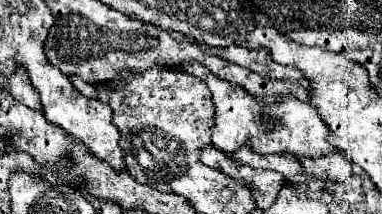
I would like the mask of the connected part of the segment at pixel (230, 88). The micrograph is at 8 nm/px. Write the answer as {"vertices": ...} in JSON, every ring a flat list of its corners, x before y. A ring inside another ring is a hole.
{"vertices":[[188,62,182,64,178,70,198,76,204,80,212,92,214,102,214,126,212,126,212,144,218,150,224,152,236,152,242,146,248,146,262,154,274,154,274,152,292,152,306,158,320,158,332,154,336,148,328,142,330,130,326,122,318,116,318,110,310,102,300,102,294,96,282,96,278,102,268,104,260,96,252,96,238,84,220,80,206,72,202,64],[266,126,272,128,266,128]]}

